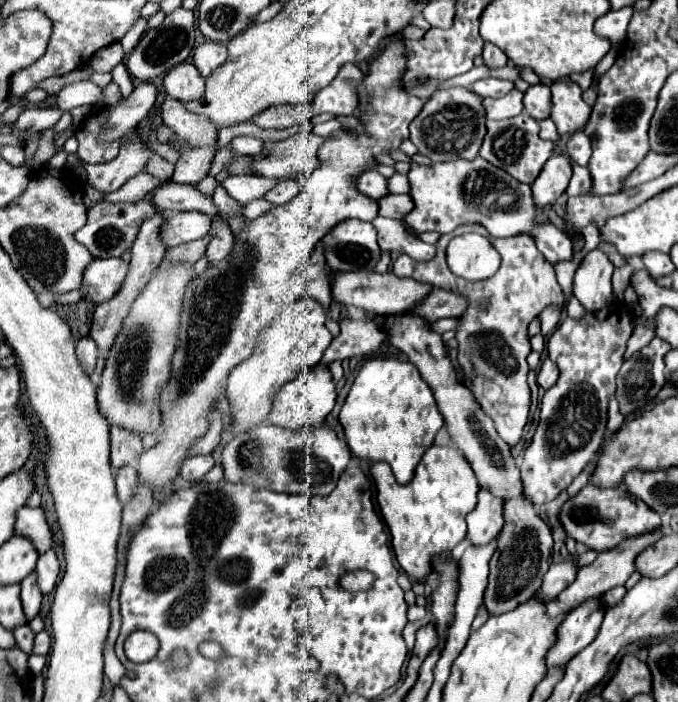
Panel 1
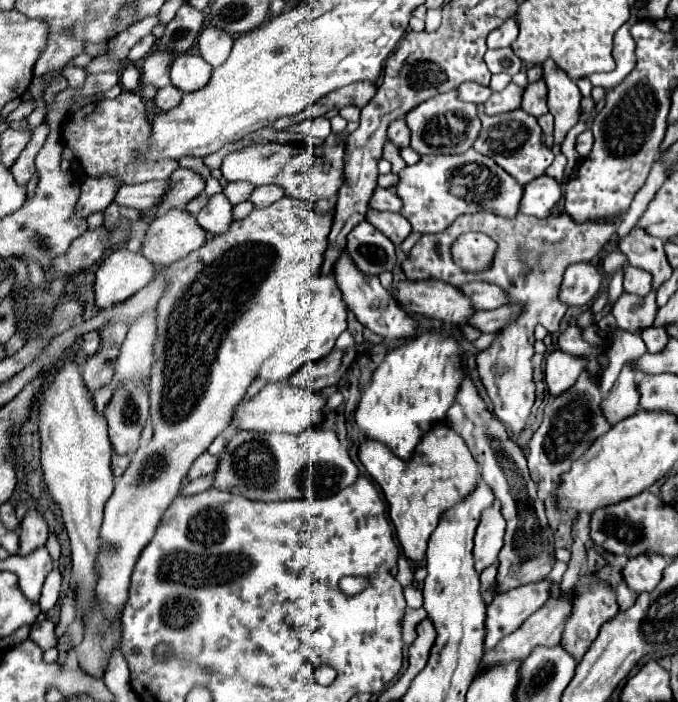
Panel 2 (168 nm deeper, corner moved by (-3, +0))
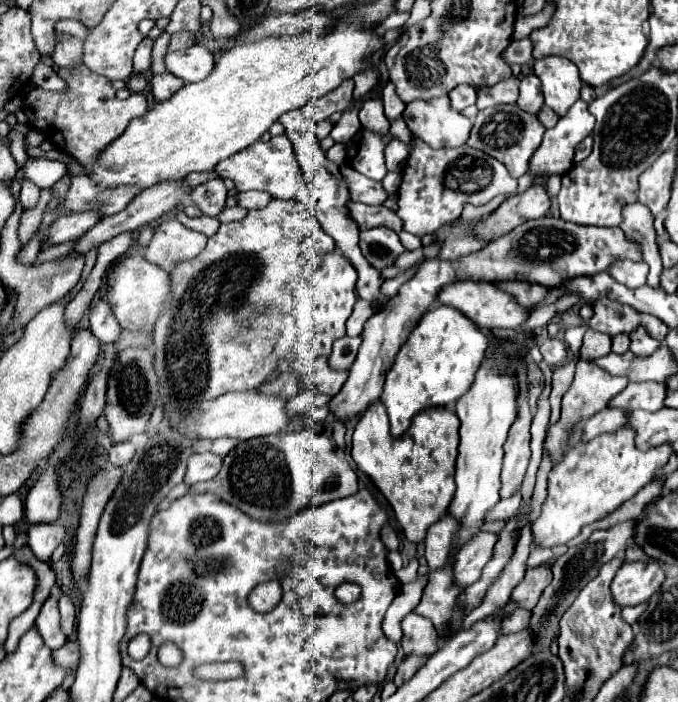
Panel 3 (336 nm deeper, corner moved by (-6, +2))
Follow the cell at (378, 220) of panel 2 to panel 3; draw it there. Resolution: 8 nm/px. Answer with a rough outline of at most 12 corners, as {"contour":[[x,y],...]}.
{"contour":[[349,201],[361,231],[387,227],[401,233],[403,221],[385,205]]}

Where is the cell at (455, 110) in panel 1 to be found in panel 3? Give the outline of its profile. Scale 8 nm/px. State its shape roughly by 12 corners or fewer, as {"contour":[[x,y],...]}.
{"contour":[[449,97],[411,101],[409,131],[433,149],[465,145],[473,125]]}

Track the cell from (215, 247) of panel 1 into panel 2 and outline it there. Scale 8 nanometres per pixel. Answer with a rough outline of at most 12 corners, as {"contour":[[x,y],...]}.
{"contour":[[224,193],[208,197],[196,215],[202,229],[224,233],[232,223],[232,205]]}

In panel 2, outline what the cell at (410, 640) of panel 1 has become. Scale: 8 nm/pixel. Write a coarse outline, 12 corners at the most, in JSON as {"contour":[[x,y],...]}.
{"contour":[[404,609],[400,633],[406,647],[412,643],[416,623],[426,617],[426,611]]}

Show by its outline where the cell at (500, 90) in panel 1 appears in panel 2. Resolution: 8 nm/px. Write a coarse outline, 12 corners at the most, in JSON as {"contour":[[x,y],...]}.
{"contour":[[462,83],[458,99],[484,103],[492,95],[490,87]]}

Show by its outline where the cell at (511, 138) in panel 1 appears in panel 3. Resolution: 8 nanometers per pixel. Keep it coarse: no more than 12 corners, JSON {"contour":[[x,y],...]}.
{"contour":[[517,103],[479,111],[467,145],[527,173],[545,127]]}

